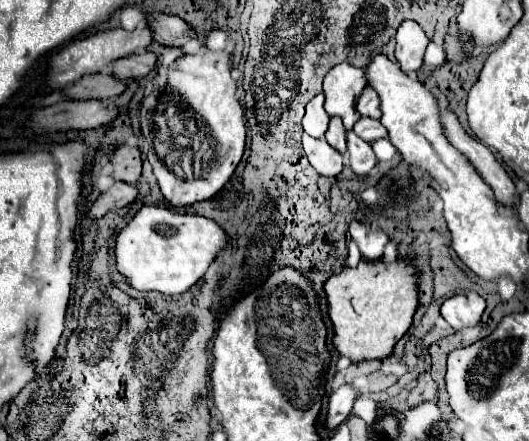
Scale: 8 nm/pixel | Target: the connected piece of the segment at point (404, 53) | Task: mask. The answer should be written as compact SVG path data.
M405 20L397 30L397 48L395 58L403 72L417 72L423 64L423 54L427 50L429 38L421 26L413 20Z

